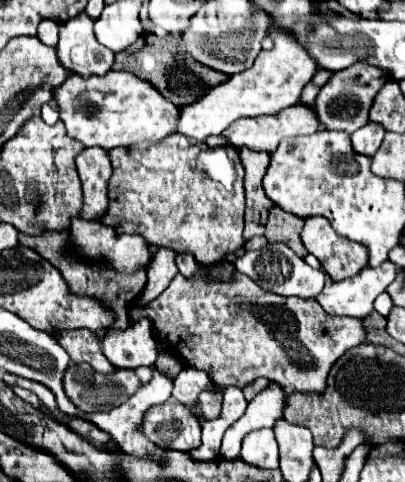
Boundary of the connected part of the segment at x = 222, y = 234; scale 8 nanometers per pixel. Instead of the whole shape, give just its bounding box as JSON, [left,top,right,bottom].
[101,134,245,266]

